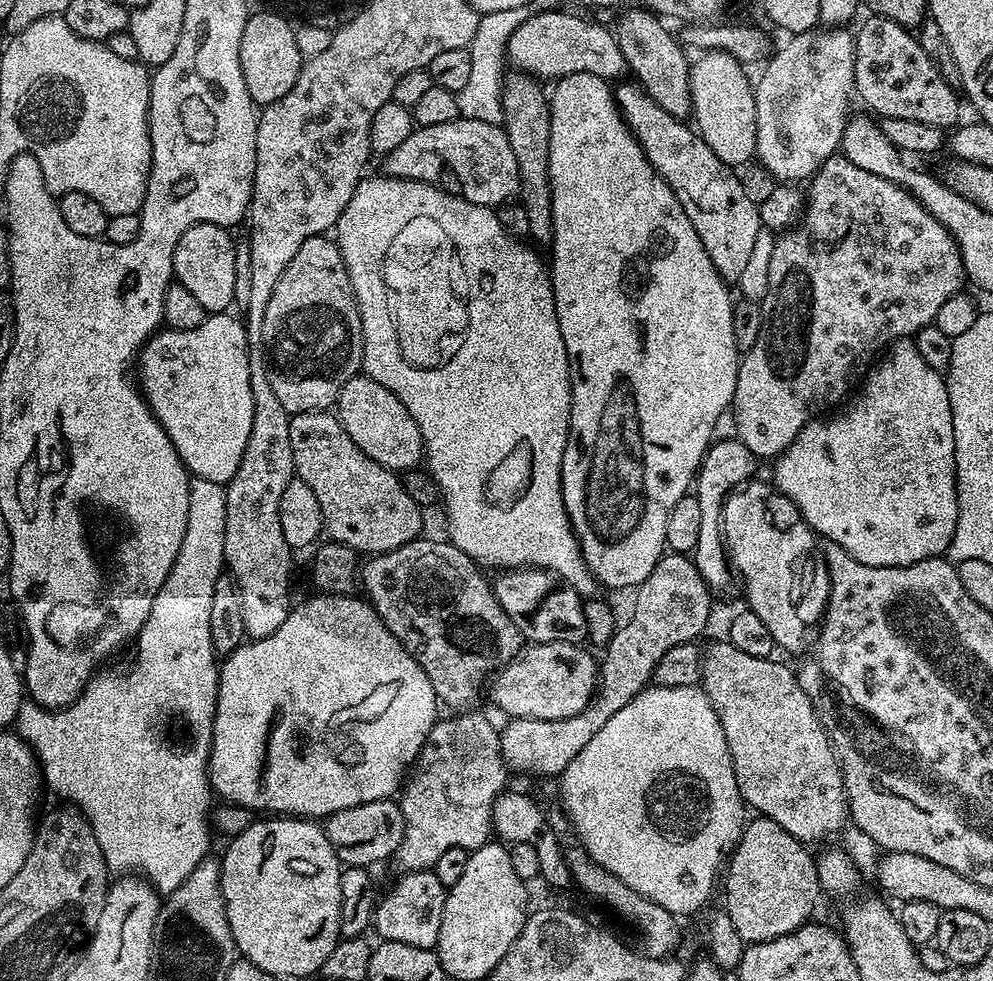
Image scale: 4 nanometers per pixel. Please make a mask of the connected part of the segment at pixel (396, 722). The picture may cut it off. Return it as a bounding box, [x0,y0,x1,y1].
[208,594,438,818]

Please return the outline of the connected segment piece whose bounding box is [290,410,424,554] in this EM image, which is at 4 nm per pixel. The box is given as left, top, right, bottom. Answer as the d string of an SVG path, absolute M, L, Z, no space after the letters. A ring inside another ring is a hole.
M331 411L298 412L290 419L290 450L296 467L295 475L310 490L314 490L314 498L318 498L318 506L322 506L322 518L327 535L335 543L345 544L357 554L379 554L398 550L398 546L406 546L417 539L424 528L424 516L416 505L416 500L404 489L404 484L397 473L386 466L374 462L358 446L354 446L354 438L346 434L339 418Z

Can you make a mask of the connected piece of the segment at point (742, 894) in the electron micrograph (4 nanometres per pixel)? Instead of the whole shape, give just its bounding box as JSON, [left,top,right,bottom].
[722,816,822,944]

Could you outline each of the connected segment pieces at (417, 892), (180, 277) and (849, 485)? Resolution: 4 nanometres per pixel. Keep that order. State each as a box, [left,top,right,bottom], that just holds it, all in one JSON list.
[[374,871,446,949],[172,224,237,314],[774,338,958,568]]

